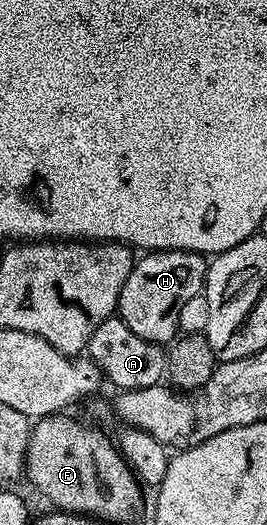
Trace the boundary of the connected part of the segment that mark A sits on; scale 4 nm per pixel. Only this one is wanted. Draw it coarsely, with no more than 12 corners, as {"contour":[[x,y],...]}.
{"contour":[[117,317],[96,325],[86,351],[118,391],[159,386],[163,344]]}

